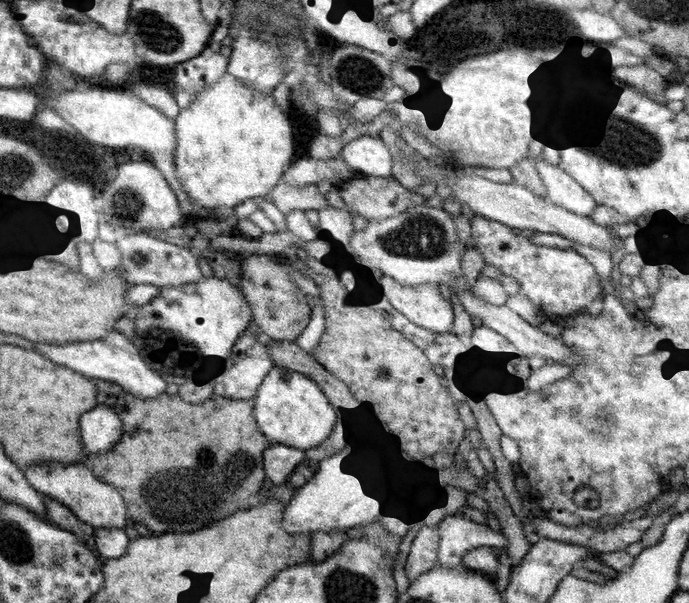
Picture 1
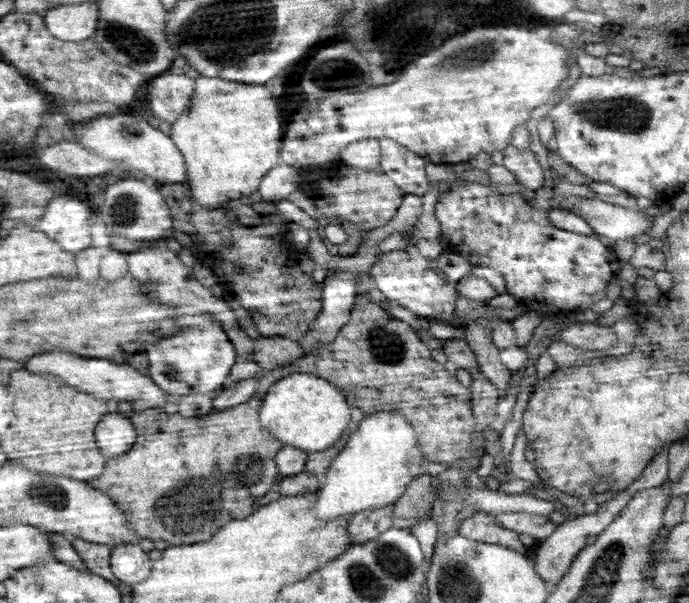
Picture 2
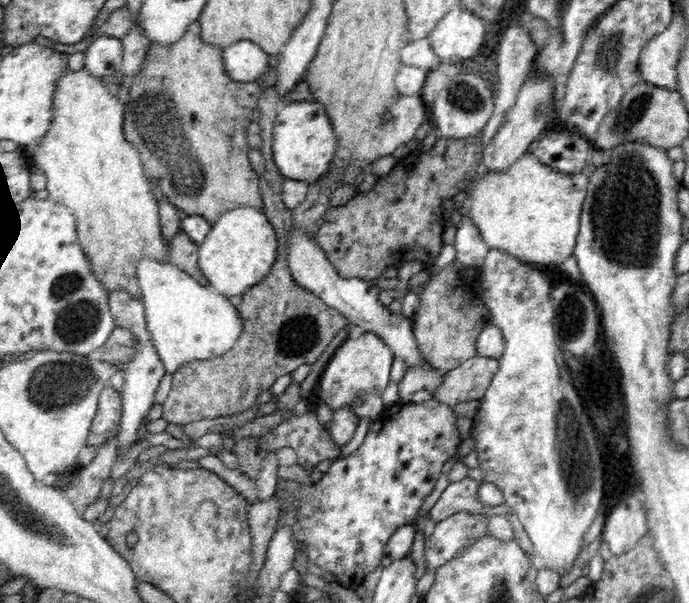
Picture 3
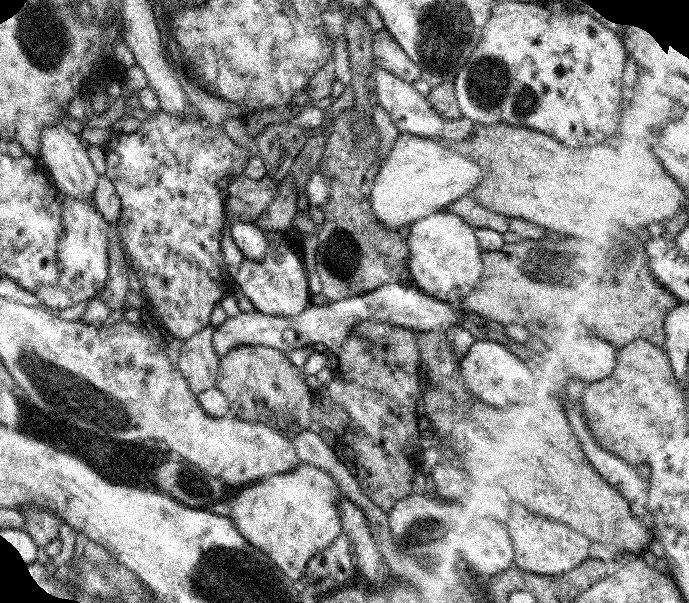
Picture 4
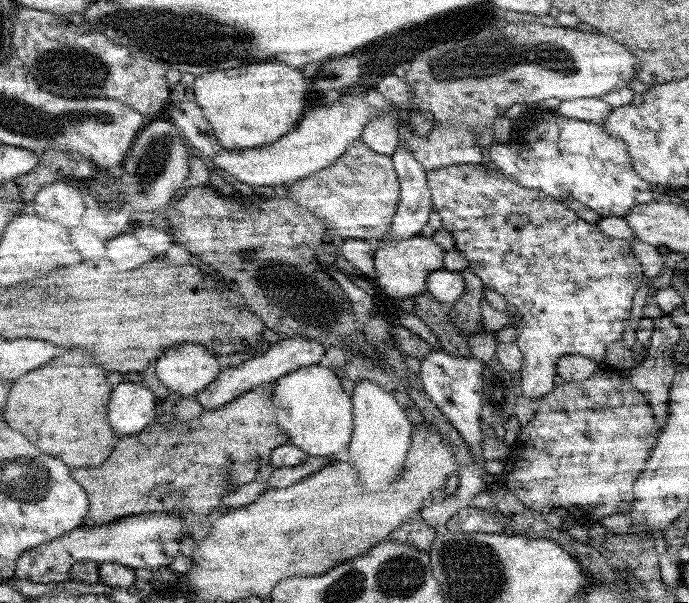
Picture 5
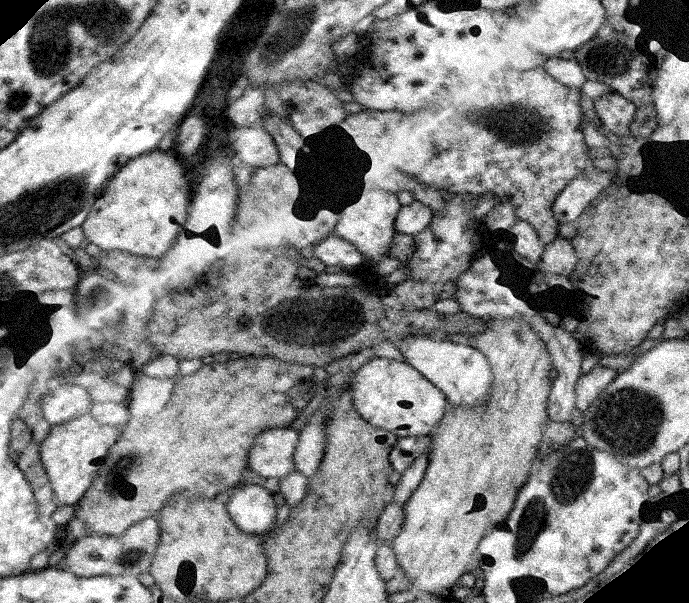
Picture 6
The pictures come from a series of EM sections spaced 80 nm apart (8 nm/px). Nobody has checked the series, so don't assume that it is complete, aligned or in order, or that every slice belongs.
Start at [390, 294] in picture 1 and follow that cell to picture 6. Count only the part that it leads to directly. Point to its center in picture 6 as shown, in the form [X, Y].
[368, 224]

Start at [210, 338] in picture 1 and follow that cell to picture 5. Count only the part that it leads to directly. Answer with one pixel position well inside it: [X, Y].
[188, 369]

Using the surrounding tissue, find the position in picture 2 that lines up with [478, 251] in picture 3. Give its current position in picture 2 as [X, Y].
[279, 174]

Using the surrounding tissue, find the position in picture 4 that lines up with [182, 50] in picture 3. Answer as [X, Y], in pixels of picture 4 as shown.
[647, 314]

